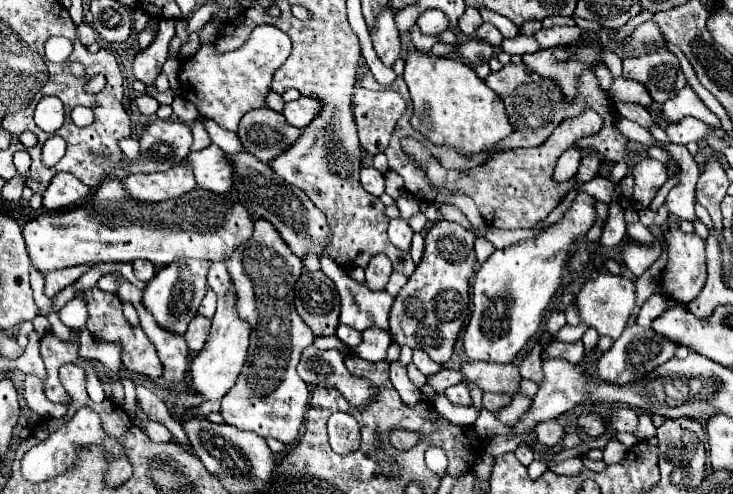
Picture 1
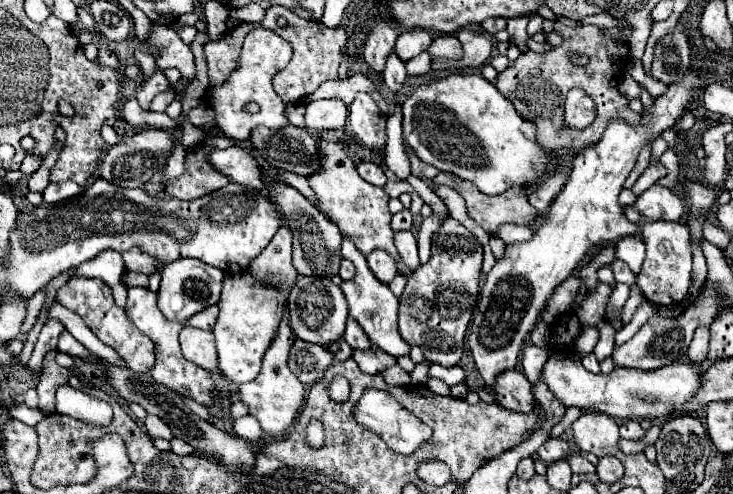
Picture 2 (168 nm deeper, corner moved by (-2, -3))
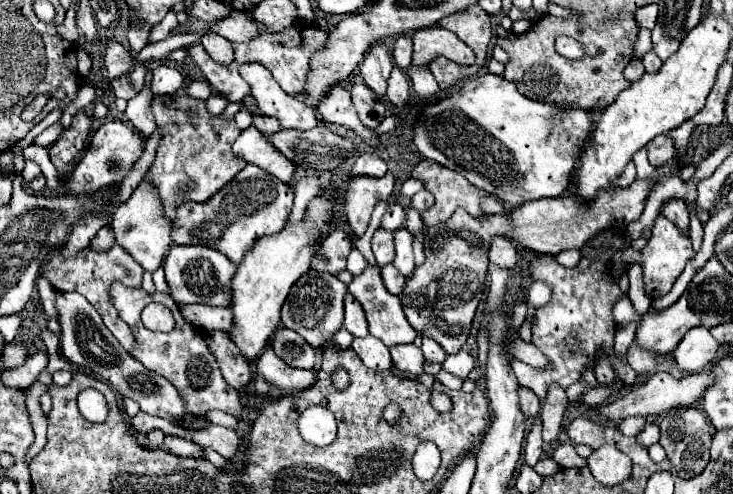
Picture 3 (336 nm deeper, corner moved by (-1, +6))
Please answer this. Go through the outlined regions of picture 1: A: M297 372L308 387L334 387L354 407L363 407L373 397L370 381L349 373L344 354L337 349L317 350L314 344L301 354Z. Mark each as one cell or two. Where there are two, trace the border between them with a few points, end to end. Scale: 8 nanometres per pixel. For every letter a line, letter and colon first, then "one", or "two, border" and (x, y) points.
A: one

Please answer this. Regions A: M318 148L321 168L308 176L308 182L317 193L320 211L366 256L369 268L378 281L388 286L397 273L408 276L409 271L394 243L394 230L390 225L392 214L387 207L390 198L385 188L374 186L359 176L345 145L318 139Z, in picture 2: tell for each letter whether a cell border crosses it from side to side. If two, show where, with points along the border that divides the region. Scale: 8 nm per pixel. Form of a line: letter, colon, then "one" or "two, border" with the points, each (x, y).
A: two, border (366, 257), (374, 248), (384, 249), (394, 260), (398, 272)

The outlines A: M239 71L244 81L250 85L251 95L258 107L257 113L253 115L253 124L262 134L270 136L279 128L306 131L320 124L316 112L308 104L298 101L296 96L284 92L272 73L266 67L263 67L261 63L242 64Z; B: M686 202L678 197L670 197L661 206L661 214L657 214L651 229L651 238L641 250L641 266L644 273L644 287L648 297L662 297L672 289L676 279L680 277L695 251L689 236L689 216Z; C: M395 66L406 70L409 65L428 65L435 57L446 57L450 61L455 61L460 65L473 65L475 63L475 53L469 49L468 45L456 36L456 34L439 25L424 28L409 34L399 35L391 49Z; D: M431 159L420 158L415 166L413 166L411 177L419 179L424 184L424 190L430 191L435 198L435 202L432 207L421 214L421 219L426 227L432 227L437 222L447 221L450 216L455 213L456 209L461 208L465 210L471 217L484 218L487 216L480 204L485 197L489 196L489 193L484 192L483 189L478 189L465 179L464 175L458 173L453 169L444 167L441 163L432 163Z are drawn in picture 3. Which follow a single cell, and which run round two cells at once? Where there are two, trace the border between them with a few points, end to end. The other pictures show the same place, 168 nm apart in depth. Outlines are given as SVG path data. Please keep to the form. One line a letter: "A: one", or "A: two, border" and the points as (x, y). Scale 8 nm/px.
A: two, border (256, 113), (272, 116), (278, 122), (279, 127)
B: two, border (661, 214), (675, 223), (688, 232)
C: two, border (410, 35), (412, 49), (412, 63)
D: one

